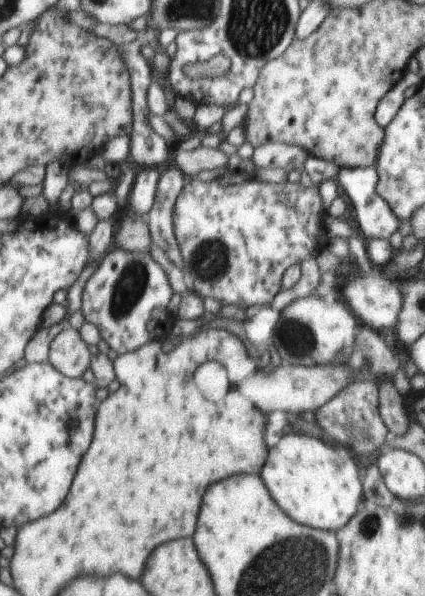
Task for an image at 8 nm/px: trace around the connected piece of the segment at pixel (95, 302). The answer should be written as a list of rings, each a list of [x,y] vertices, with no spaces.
[[[112,246],[85,282],[80,310],[84,321],[93,324],[108,348],[119,355],[132,352],[150,340],[162,340],[169,334],[172,316],[166,314],[166,306],[170,296],[172,290],[166,272],[148,252],[123,251]]]

